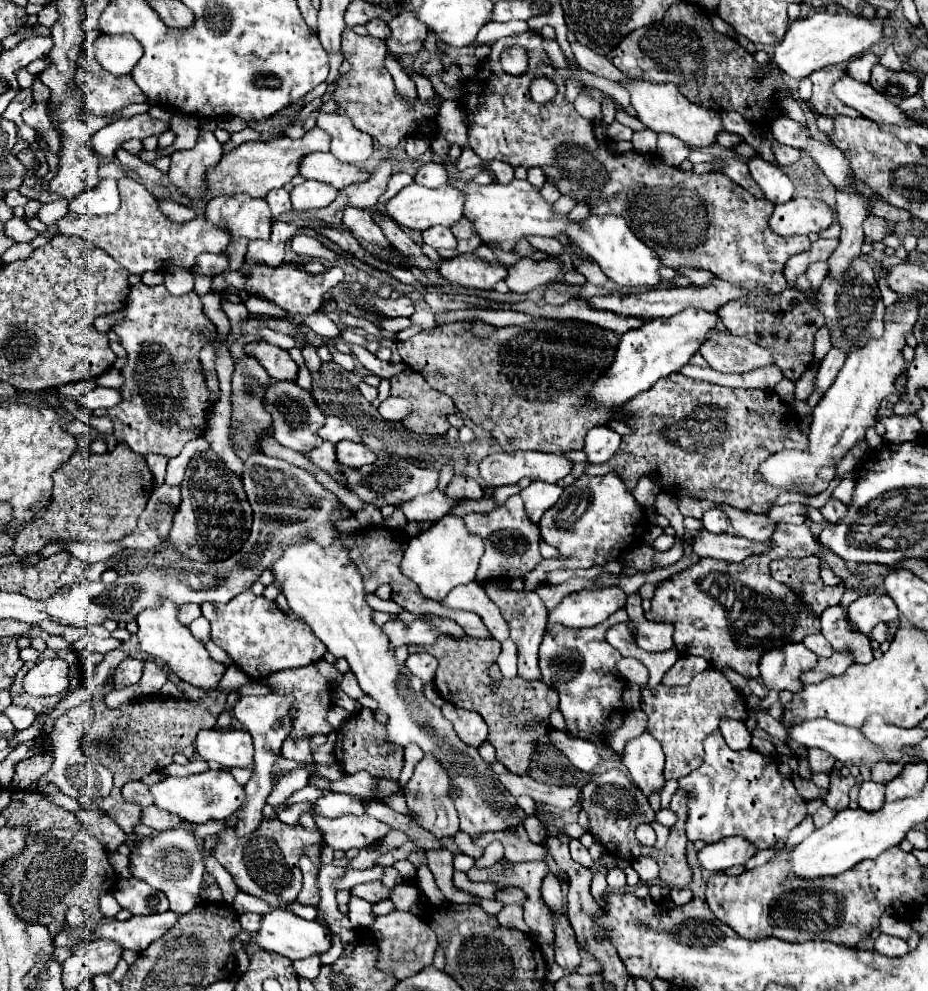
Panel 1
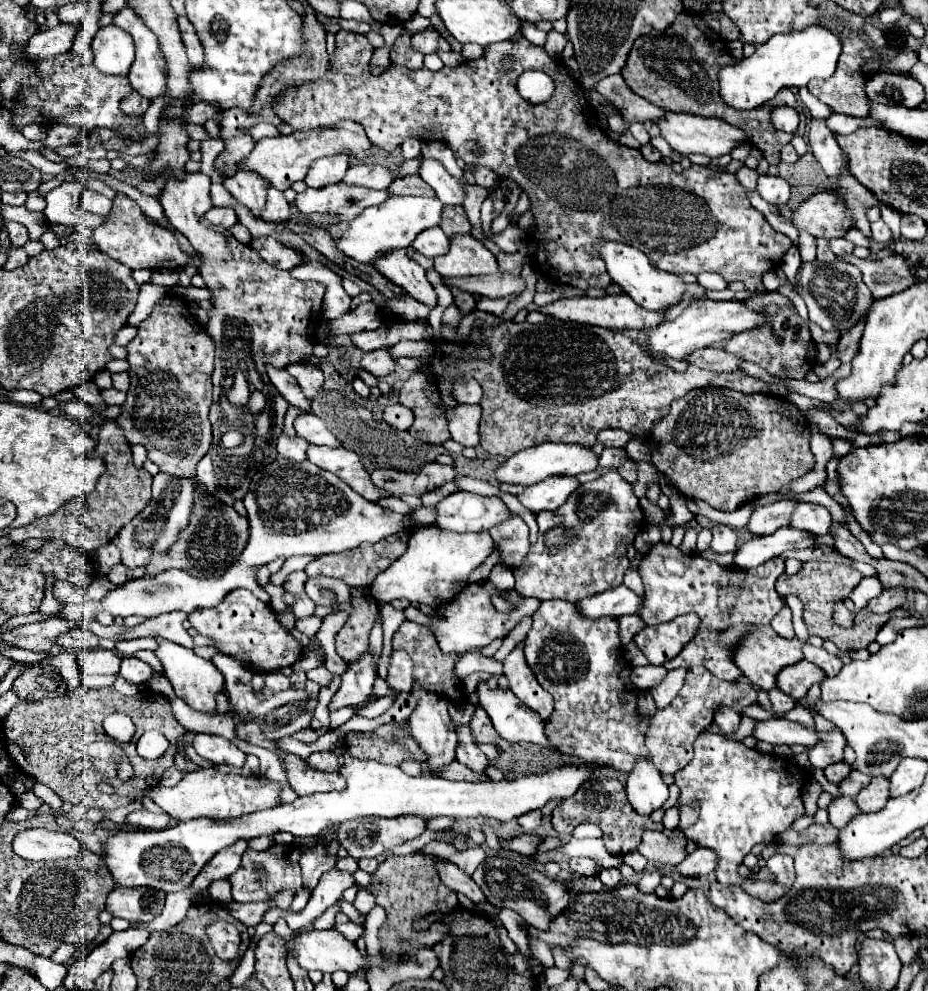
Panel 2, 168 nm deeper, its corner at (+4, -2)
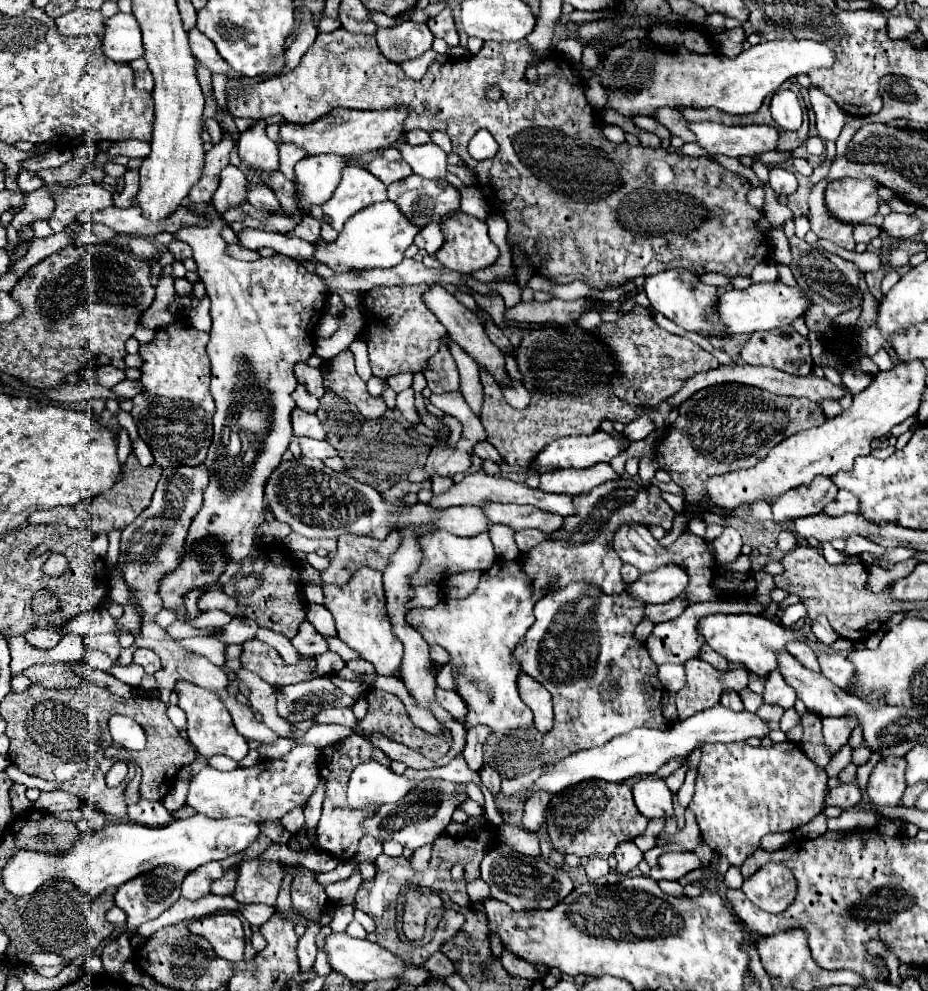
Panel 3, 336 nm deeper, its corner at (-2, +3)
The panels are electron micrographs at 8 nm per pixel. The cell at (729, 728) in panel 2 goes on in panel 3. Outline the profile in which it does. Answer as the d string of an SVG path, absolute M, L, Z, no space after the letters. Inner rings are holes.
M726 690L722 696L720 696L720 704L726 706L726 708L732 708L736 712L740 712L744 706L742 706L742 700L740 700L740 694L734 692L734 690Z

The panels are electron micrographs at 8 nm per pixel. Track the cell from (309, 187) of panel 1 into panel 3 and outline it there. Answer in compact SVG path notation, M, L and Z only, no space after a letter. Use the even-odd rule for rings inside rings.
M348 166L334 196L322 206L322 210L332 218L332 228L340 232L350 216L384 200L388 200L384 182L360 166Z

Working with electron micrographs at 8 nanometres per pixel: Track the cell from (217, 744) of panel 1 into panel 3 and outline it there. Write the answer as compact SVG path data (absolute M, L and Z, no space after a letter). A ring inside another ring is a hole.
M178 682L176 684L178 692L180 692L180 702L178 706L184 710L188 716L188 726L186 726L186 734L190 744L196 748L196 752L204 758L212 758L216 754L224 754L230 756L232 760L240 762L246 754L248 754L248 742L244 736L238 734L238 730L232 724L232 718L223 702L220 702L218 694L212 694L208 690L200 690L198 686L192 686L188 682Z

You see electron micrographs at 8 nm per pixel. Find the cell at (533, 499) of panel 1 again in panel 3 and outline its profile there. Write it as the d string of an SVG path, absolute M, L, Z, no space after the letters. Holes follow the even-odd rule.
M596 464L588 470L554 470L540 474L540 490L554 494L582 494L608 480L620 478L610 464Z

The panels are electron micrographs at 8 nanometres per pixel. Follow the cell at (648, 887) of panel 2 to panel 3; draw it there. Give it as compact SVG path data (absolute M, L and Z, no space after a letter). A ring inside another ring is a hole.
M670 852L662 854L656 866L650 870L650 878L654 880L680 880L690 870L700 868L700 860L696 860L694 852Z

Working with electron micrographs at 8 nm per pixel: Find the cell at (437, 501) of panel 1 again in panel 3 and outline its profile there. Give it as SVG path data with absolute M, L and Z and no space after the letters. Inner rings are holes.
M492 504L484 506L492 524L506 524L514 530L536 528L540 532L552 534L552 530L560 530L564 526L564 518L552 512L544 512L536 506L518 506L518 504Z

